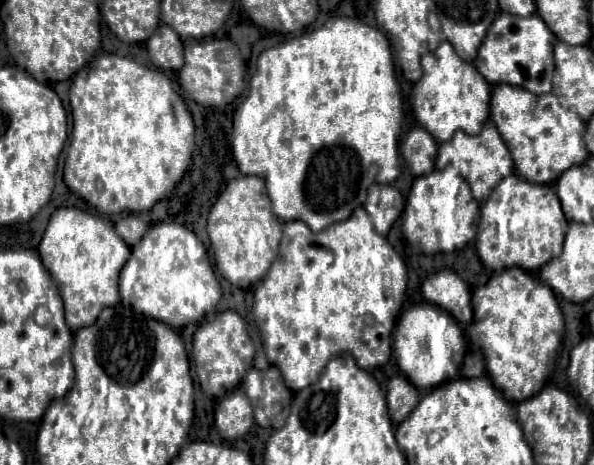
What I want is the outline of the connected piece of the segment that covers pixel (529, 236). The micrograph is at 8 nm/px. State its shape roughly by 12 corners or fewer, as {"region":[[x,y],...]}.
{"region":[[509,175],[481,205],[477,253],[535,271],[567,225],[553,187]]}

